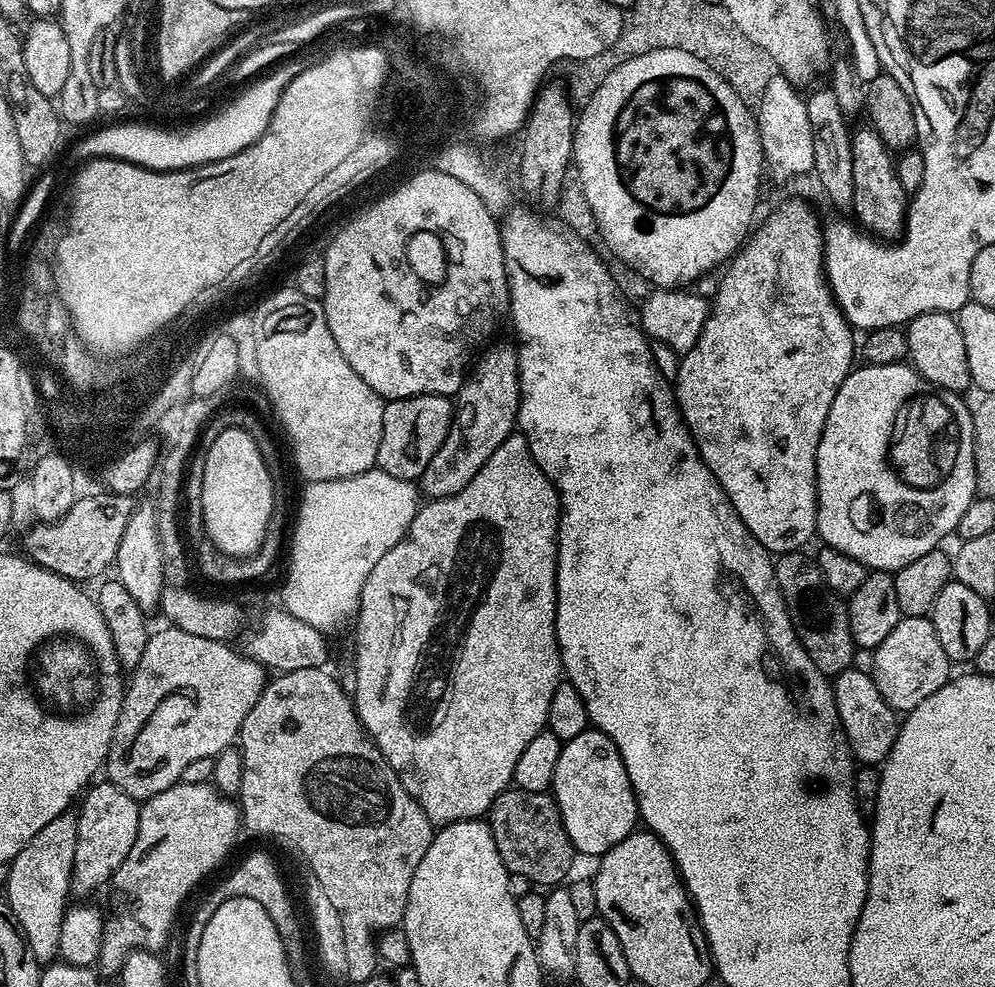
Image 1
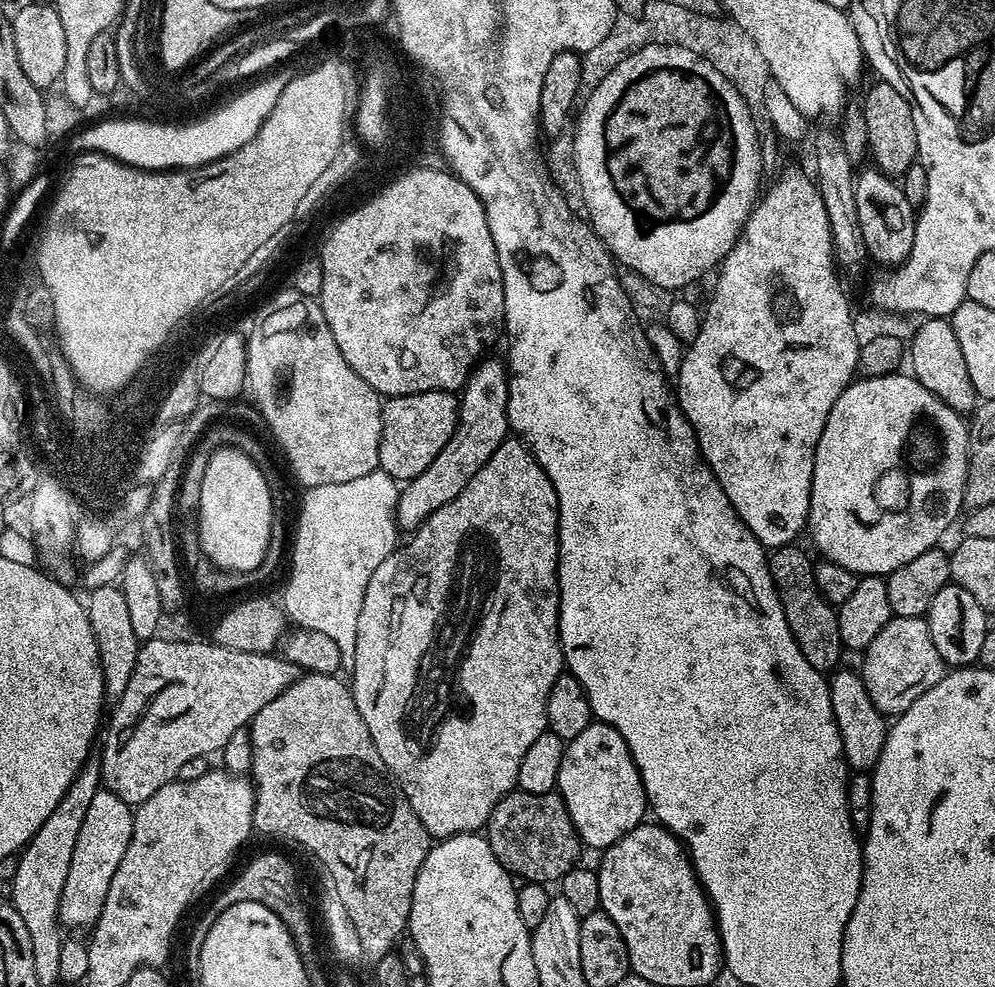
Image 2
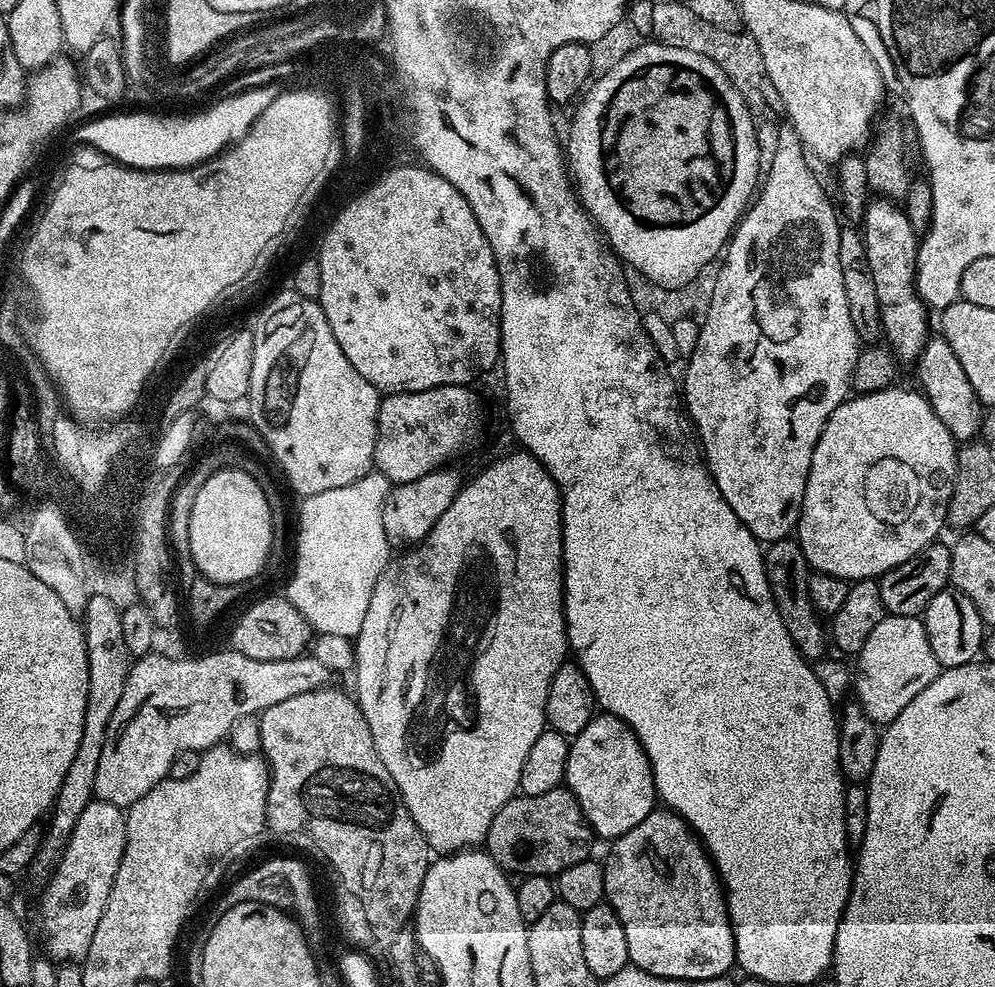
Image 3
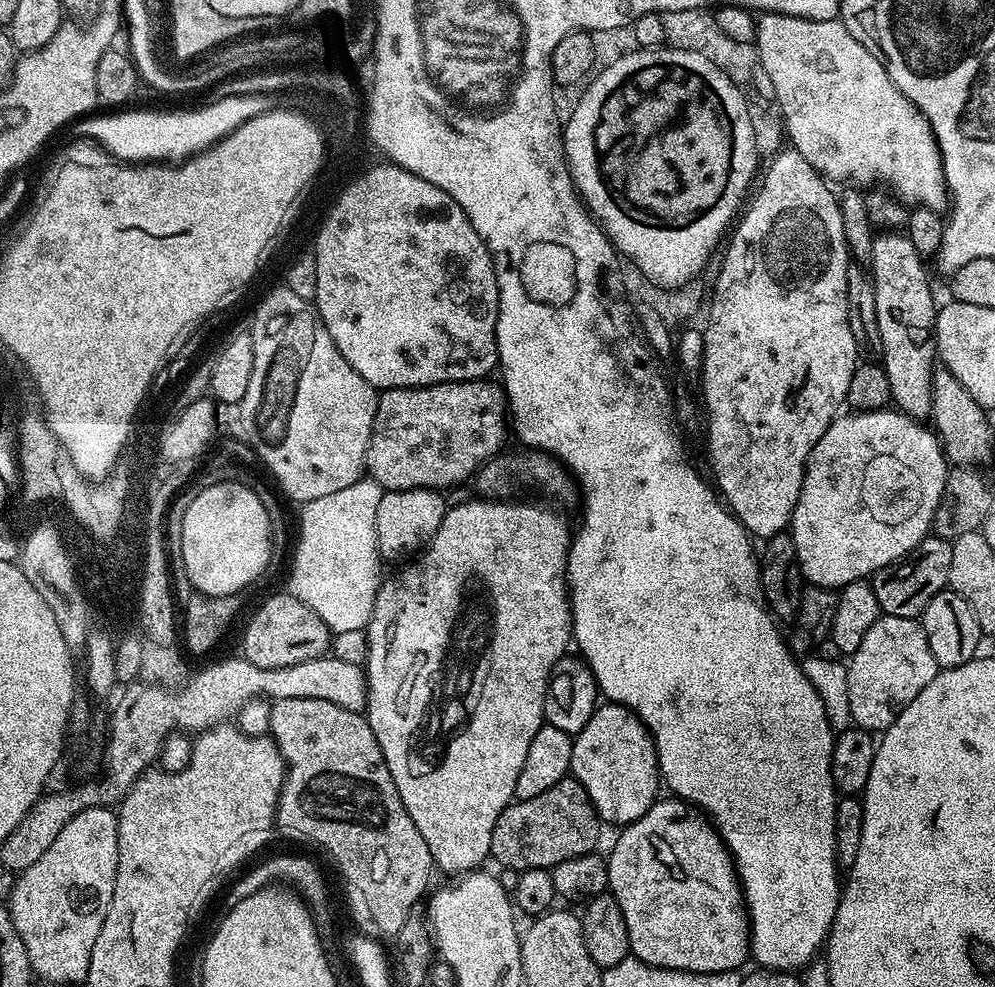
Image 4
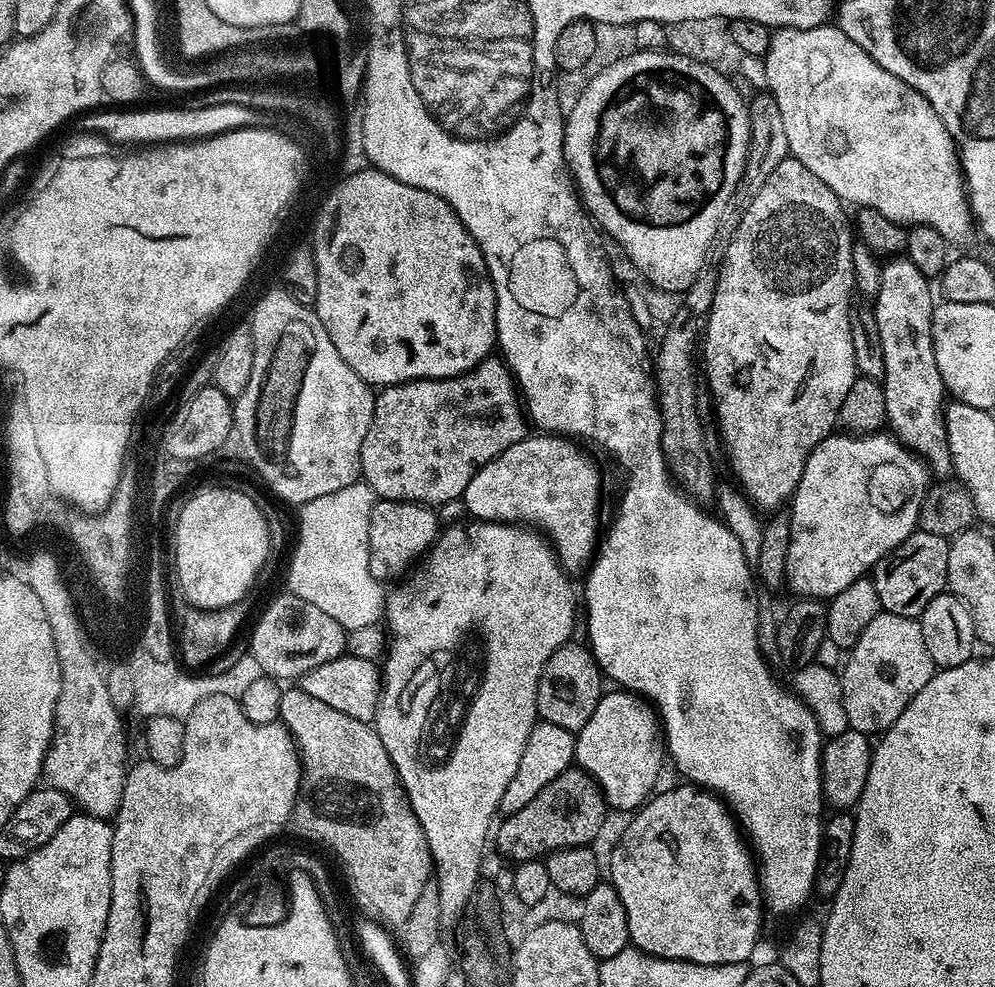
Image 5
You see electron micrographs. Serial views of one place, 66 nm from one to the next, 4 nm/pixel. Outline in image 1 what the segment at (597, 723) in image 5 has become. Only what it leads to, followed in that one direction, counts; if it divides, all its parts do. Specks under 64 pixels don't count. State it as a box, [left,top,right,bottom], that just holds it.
[550,726,637,858]

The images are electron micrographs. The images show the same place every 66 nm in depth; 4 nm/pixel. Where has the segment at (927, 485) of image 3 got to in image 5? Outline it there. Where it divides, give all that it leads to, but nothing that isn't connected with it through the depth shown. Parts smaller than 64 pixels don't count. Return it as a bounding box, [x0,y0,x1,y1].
[787,430,930,602]

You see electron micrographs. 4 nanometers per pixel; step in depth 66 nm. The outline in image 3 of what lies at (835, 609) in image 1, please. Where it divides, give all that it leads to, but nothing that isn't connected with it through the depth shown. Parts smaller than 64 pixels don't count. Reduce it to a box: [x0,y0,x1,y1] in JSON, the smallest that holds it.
[763,538,830,662]

